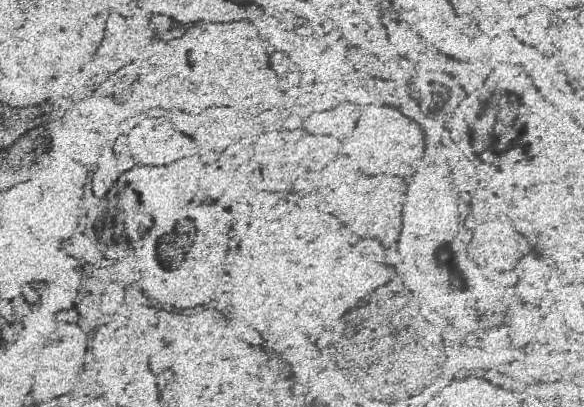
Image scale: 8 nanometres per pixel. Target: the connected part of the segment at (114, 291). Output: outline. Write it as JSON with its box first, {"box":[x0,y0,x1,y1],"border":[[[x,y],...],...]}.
{"box":[100,285,124,317],"border":[[[106,285],[106,291],[104,291],[102,303],[100,303],[100,315],[112,317],[120,309],[122,303],[124,303],[124,287],[122,285]]]}

